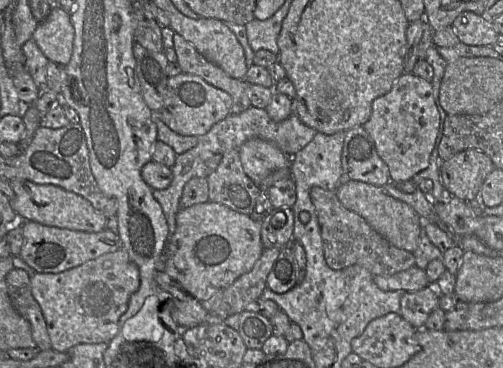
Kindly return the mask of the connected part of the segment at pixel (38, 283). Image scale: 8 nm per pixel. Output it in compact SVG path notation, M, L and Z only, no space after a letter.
M120 248L60 273L34 272L30 276L31 293L44 315L52 350L67 352L78 344L109 343L118 332L118 323L126 312L130 297L140 286L139 270L128 252Z

